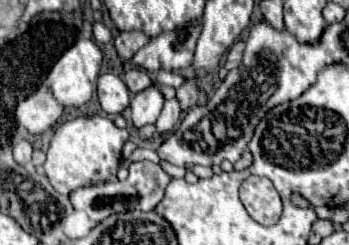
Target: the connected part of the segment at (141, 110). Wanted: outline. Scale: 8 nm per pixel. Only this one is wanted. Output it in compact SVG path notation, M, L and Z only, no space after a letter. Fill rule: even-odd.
M158 85L150 87L150 91L142 91L142 95L132 95L130 107L132 107L132 121L136 127L144 127L148 123L156 123L162 105L164 105L164 95L160 93Z

